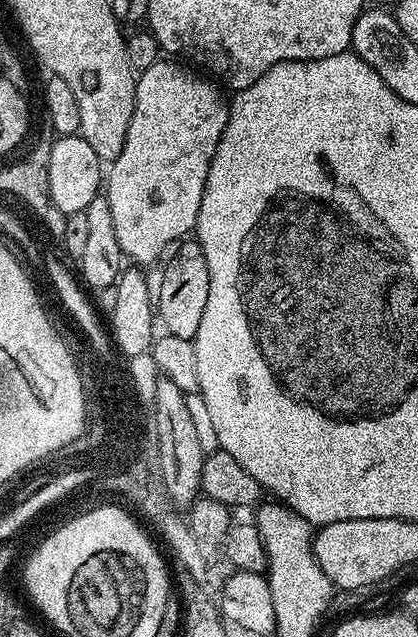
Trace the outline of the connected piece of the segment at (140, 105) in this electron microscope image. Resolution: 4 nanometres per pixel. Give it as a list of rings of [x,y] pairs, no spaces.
[[[158,59],[151,67],[140,70],[131,127],[127,127],[123,151],[119,151],[117,158],[108,166],[107,180],[103,185],[103,195],[111,203],[111,220],[115,223],[119,247],[128,260],[129,257],[133,260],[130,262],[134,266],[146,267],[162,260],[170,246],[196,230],[209,164],[229,118],[229,106],[224,95],[208,76],[173,59]]]

